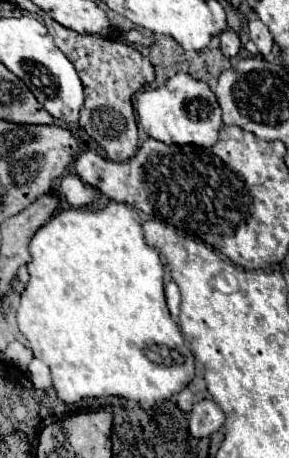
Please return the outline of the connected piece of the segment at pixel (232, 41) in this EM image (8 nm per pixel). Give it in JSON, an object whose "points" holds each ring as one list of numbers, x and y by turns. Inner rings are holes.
{"points":[[225,29,221,33,221,49,227,57,235,57,239,53,241,43,239,43,239,35,233,29]]}

